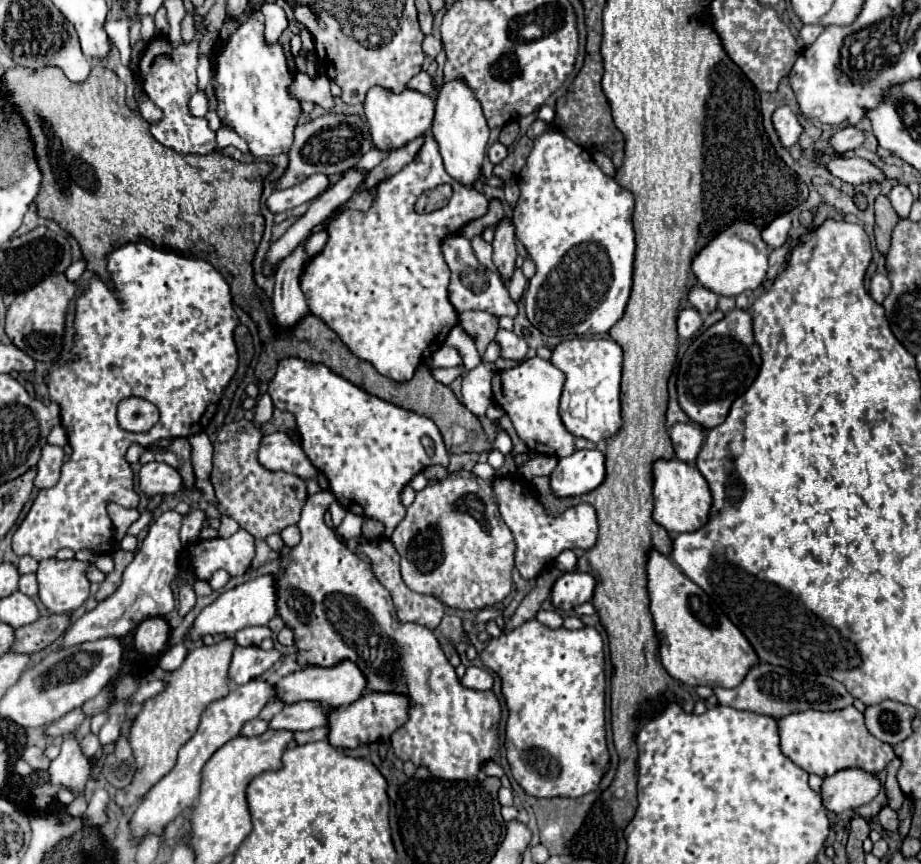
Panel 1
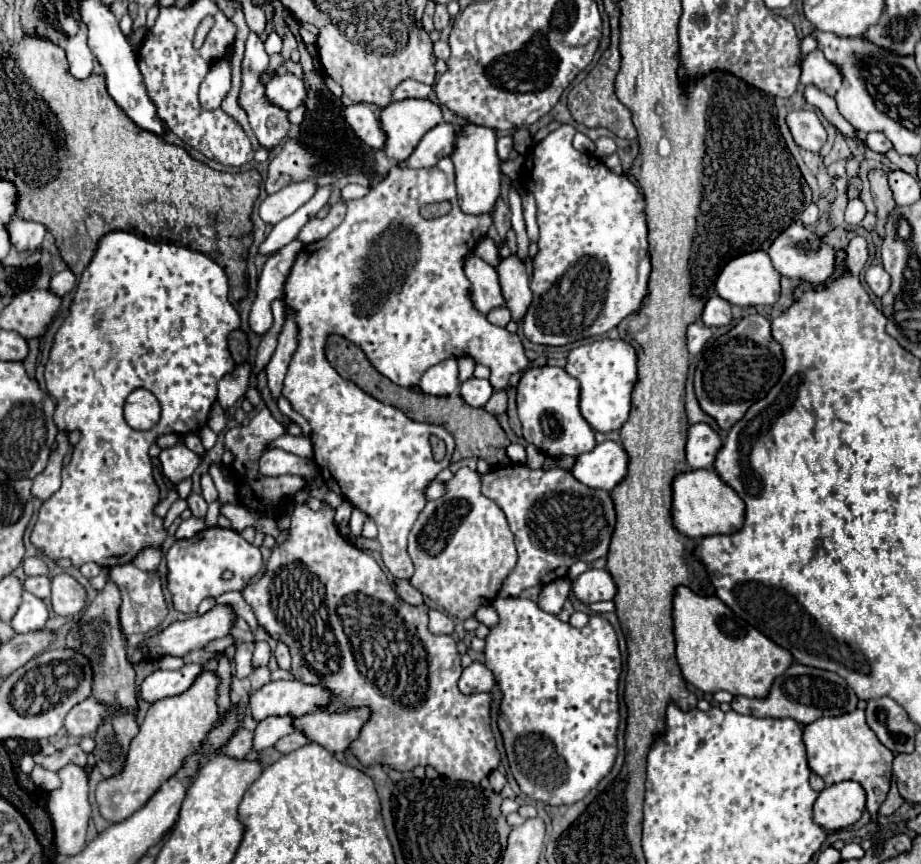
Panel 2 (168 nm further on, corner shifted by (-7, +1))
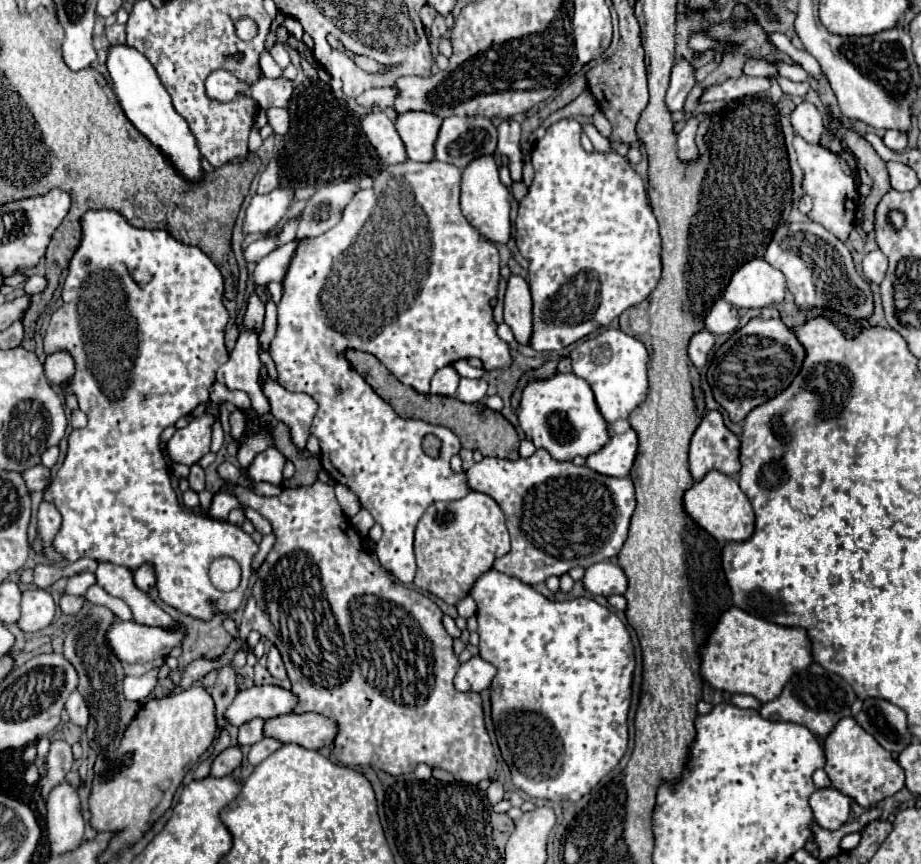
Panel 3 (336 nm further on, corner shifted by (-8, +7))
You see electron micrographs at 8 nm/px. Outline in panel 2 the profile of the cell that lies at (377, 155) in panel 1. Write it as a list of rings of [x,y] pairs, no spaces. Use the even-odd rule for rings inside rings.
[[[320,186],[316,190],[316,194],[304,206],[300,206],[292,216],[288,216],[282,222],[278,222],[274,226],[274,230],[268,234],[268,238],[262,242],[260,254],[270,256],[276,250],[280,250],[280,246],[286,246],[288,242],[292,242],[298,236],[300,228],[308,222],[308,218],[312,218],[330,200],[332,192],[334,192],[332,186]]]

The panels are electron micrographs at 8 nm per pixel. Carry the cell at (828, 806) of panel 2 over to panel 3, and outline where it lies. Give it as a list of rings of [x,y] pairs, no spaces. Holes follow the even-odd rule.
[[[821,788],[811,796],[813,818],[825,830],[841,828],[851,814],[851,804],[853,800],[835,788]]]

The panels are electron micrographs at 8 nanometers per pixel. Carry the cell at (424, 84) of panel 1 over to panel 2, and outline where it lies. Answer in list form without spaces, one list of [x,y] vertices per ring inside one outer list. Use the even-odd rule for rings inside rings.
[[[404,80],[394,92],[392,92],[392,100],[404,100],[404,98],[428,98],[428,94],[432,92],[432,86],[416,82],[416,80]]]

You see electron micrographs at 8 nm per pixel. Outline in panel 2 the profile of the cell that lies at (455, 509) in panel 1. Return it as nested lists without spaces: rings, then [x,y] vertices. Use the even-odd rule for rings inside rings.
[[[464,466],[444,486],[444,496],[430,500],[410,530],[408,554],[416,568],[410,584],[450,616],[466,620],[500,594],[518,554],[504,512],[480,490],[478,472]]]

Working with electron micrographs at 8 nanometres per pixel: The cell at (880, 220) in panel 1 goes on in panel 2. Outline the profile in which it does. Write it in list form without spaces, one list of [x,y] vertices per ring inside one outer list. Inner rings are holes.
[[[882,170],[870,172],[870,190],[872,190],[872,196],[874,196],[876,210],[878,210],[876,232],[878,232],[878,236],[884,238],[884,234],[886,234],[886,232],[884,232],[886,220],[888,220],[890,212],[896,208],[896,202],[894,202],[894,198],[892,198],[892,190],[890,190],[886,172],[882,172]]]

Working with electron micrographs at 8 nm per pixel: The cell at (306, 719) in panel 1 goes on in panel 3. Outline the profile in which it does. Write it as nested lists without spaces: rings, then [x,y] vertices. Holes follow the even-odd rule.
[[[251,720],[251,722],[245,722],[243,726],[239,726],[237,744],[239,746],[253,746],[255,742],[263,740],[263,724],[265,724],[265,720]]]

